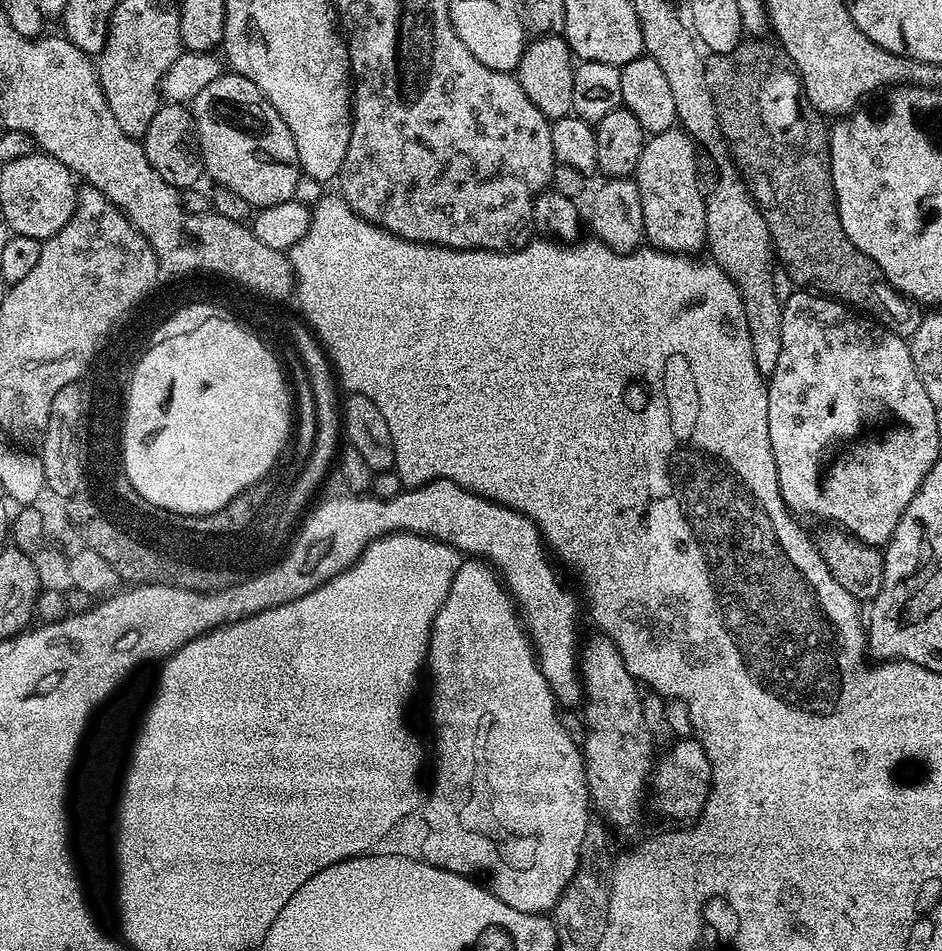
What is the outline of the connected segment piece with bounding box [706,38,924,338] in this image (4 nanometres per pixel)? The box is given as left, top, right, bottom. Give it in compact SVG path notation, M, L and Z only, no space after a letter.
M748 38L734 50L713 55L706 64L706 82L714 98L718 126L728 143L732 163L744 177L756 209L762 214L768 233L772 235L775 259L796 283L797 289L815 290L830 296L889 328L896 336L911 338L924 317L921 305L909 300L888 283L878 262L862 254L862 250L846 238L838 218L828 161L829 125L815 108L806 107L804 88L800 85L800 76L792 59L779 43L767 44L766 41L764 38Z

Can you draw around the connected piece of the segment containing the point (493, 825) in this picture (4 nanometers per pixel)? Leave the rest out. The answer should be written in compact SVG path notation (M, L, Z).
M468 558L458 570L458 574L454 574L450 594L446 594L446 602L442 602L432 623L426 660L427 671L428 668L432 671L432 724L436 727L435 750L439 753L436 798L428 809L430 834L427 836L427 856L430 860L436 861L436 864L445 866L445 872L453 872L483 882L500 901L520 913L536 915L547 913L555 907L580 864L581 844L585 838L586 826L590 823L588 814L592 812L591 800L581 747L575 737L568 735L562 728L556 695L552 693L542 674L537 653L518 615L516 601L508 593L504 581L500 579L491 564L479 558Z

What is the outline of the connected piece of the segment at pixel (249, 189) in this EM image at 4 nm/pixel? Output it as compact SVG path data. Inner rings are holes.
M222 74L218 78L214 78L214 82L210 82L210 86L205 86L192 99L190 102L190 111L192 120L196 124L196 140L200 143L200 156L204 160L204 171L209 177L212 175L216 179L215 183L219 187L234 190L234 194L238 194L241 198L246 198L246 202L250 202L253 209L256 210L281 204L282 202L293 199L297 195L296 187L299 186L300 180L302 181L302 173L300 171L298 150L294 146L294 134L290 134L290 126L286 126L286 122L282 122L278 110L274 110L274 106L270 106L270 102L262 94L262 90L258 90L258 86L254 86L254 82L250 82L245 76Z

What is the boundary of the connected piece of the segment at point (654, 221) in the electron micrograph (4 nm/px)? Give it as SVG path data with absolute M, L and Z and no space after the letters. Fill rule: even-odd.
M679 126L665 132L653 132L644 141L634 179L641 195L644 236L651 247L662 252L696 254L708 239L705 193L696 177L696 156L697 145Z

